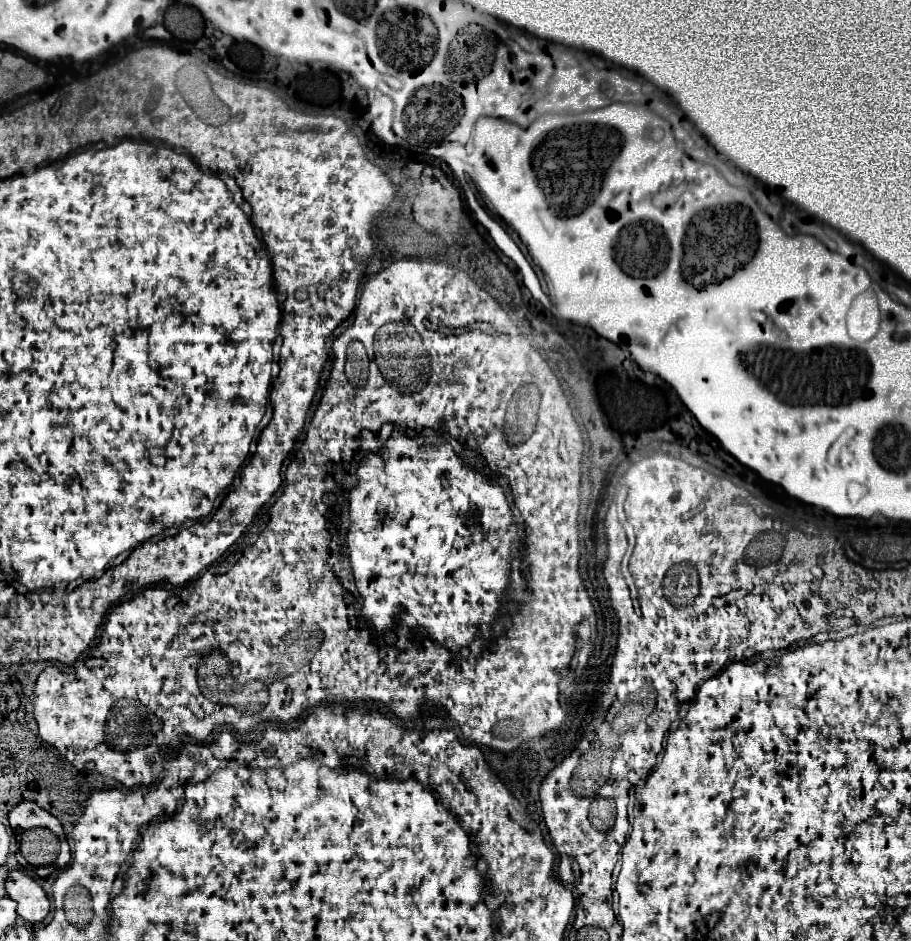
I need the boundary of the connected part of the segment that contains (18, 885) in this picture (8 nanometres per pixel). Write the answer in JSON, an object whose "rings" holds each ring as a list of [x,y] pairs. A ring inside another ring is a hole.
{"rings":[[[10,871],[6,877],[6,893],[18,903],[16,913],[28,923],[40,923],[48,911],[50,901],[44,889],[24,871]]]}

